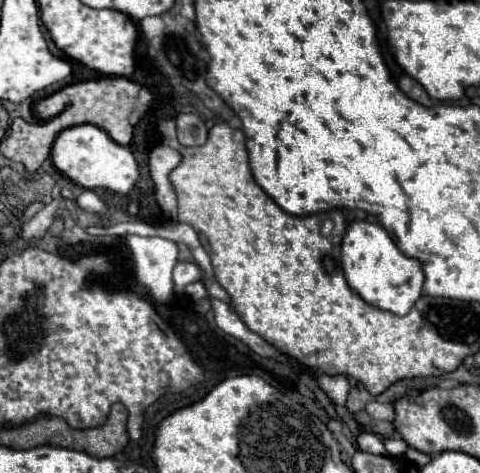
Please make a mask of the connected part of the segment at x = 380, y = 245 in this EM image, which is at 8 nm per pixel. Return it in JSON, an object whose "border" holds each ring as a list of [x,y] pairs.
{"border":[[[353,222],[341,242],[341,262],[347,284],[375,308],[405,316],[421,296],[425,280],[421,264],[407,258],[381,224]]]}

